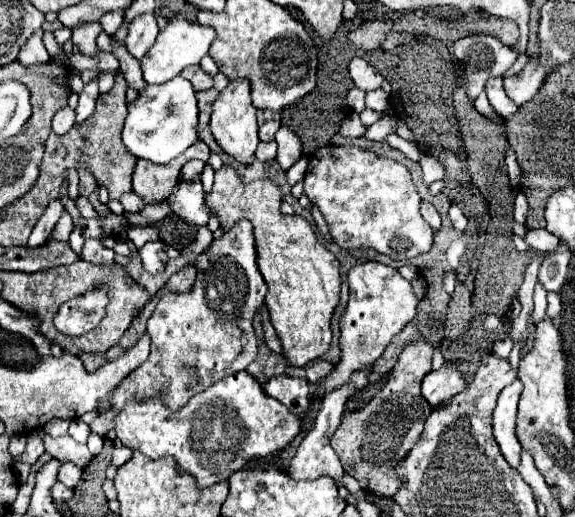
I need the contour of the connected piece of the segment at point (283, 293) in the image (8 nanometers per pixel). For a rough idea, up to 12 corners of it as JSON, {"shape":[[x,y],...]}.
{"shape":[[215,172],[205,208],[253,224],[291,366],[329,350],[337,258],[271,180]]}

